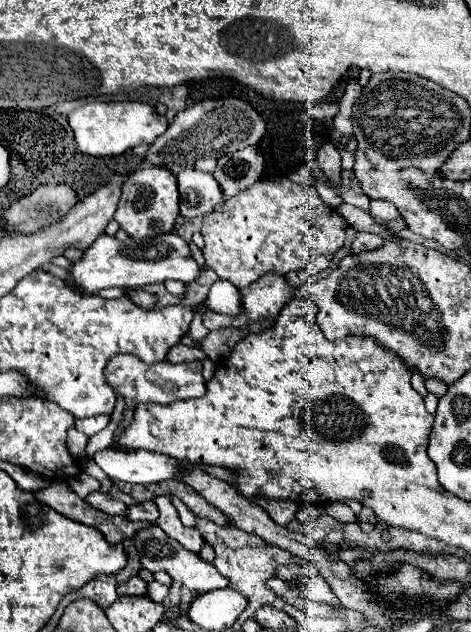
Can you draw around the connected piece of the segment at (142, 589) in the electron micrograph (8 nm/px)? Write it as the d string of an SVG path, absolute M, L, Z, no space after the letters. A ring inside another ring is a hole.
M138 575L118 585L118 595L146 595L146 593L148 593L148 583Z

